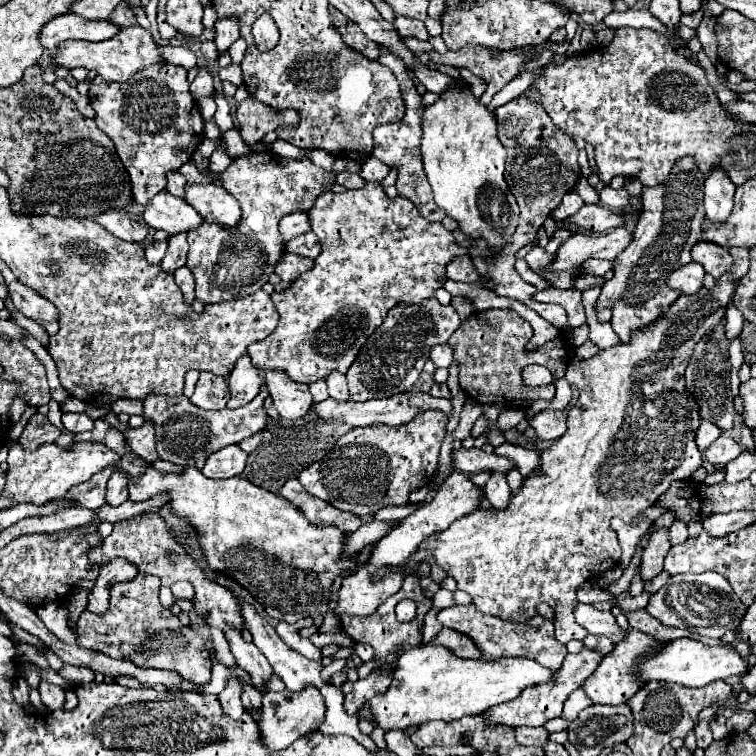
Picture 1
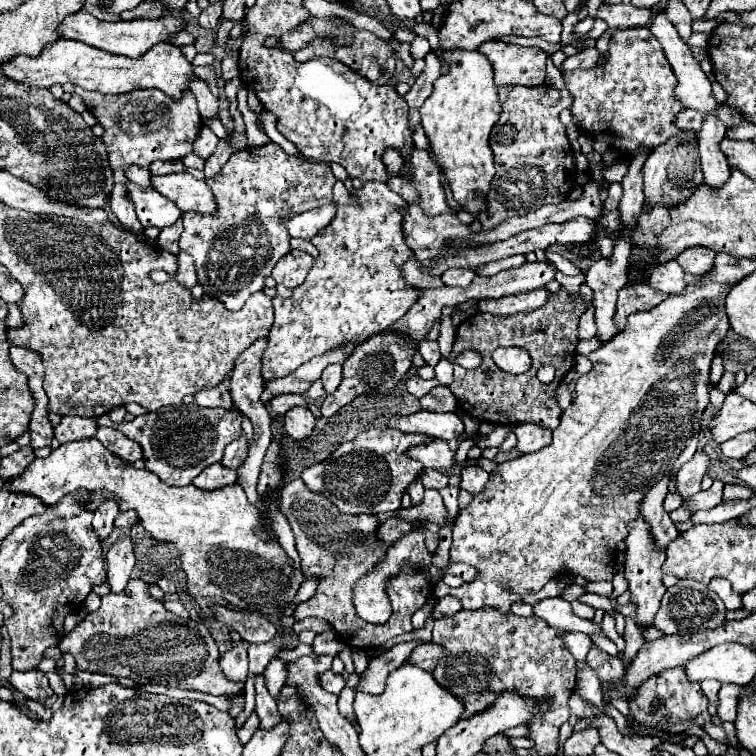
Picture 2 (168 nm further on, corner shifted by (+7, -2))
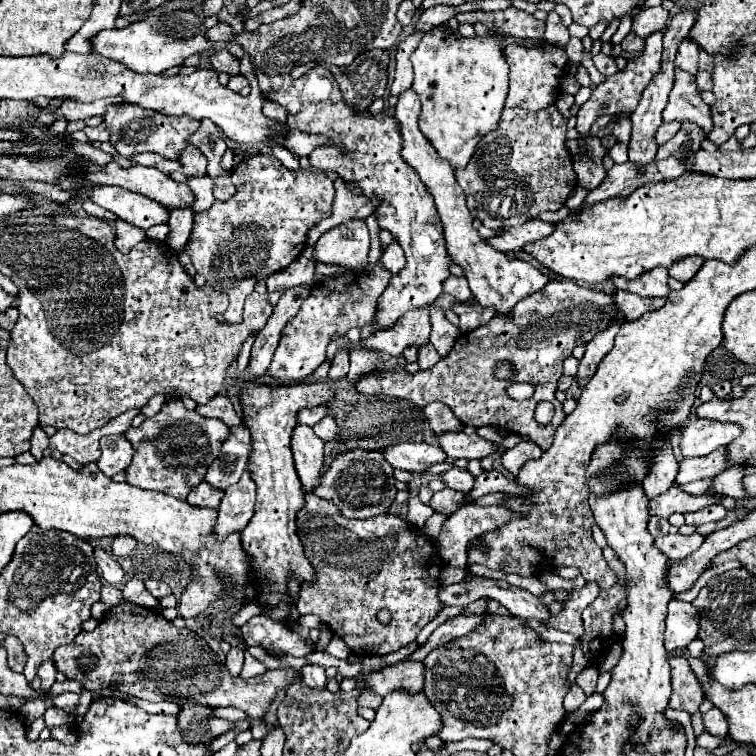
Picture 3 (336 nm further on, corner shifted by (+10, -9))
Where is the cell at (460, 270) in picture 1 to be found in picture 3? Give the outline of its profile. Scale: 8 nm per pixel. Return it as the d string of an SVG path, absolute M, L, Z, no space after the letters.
M450 276L448 280L444 280L444 292L452 294L460 302L472 298L472 292L470 292L468 282L466 282L464 276Z

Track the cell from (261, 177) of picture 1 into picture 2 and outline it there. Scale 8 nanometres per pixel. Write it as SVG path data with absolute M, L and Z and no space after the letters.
M275 143L235 151L229 157L227 165L221 169L221 173L213 179L207 179L207 185L217 201L217 211L213 215L201 215L195 211L183 213L185 229L179 239L179 247L195 259L197 277L205 293L217 297L229 311L239 311L249 299L249 295L263 289L263 281L271 275L275 263L291 251L291 235L287 233L283 219L333 203L335 181L337 179L333 177L329 163L289 155Z

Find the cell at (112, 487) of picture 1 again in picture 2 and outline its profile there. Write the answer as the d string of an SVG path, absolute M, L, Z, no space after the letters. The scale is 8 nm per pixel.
M103 501L103 505L95 511L95 517L93 517L93 529L99 537L99 541L105 541L111 531L113 531L113 521L115 517L119 515L119 509L117 509L117 503L115 501Z

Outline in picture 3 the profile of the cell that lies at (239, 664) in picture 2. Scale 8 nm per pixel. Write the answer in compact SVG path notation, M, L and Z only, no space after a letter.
M232 646L232 650L226 654L226 668L230 670L230 674L236 678L242 672L242 664L244 664L244 652L240 646Z

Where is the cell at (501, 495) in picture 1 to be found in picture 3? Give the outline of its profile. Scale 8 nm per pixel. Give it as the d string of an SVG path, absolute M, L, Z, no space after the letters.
M450 468L448 472L444 472L442 480L446 482L448 488L458 490L458 492L470 492L474 486L474 476L468 470L460 470L460 468Z

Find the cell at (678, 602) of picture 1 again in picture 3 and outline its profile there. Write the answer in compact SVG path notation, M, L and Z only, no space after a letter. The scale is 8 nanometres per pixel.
M672 598L668 604L666 618L666 634L664 644L666 650L676 650L688 646L700 630L700 612L692 602L682 602Z

